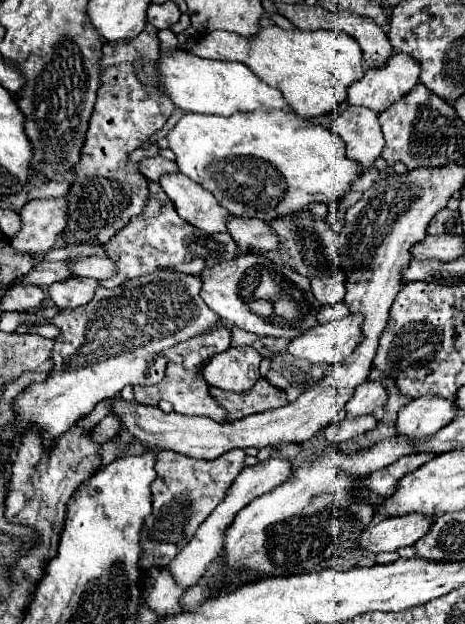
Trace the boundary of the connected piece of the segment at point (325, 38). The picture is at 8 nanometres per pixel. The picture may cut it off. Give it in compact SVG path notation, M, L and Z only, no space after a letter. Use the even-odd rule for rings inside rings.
M268 26L260 28L260 32L250 38L226 30L214 30L202 36L190 48L190 52L200 58L236 60L246 64L262 82L282 90L284 100L290 102L292 110L302 118L328 114L338 102L346 98L348 86L364 74L362 50L358 42L348 34L334 30L302 32L298 28L284 30L280 26Z

